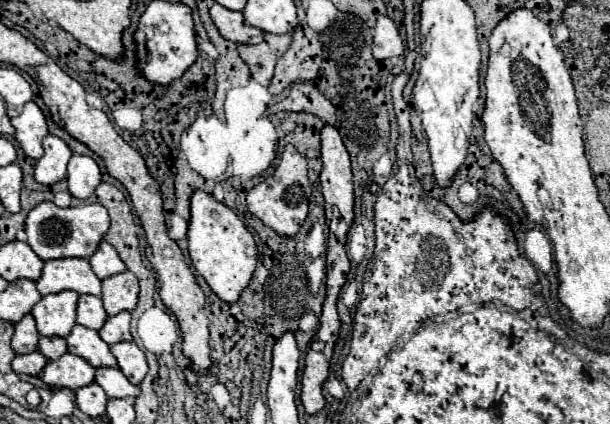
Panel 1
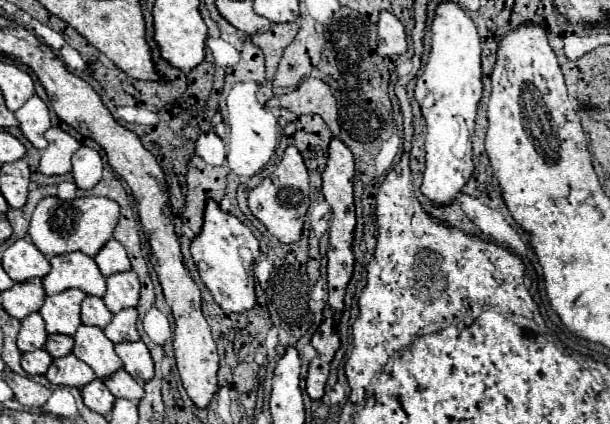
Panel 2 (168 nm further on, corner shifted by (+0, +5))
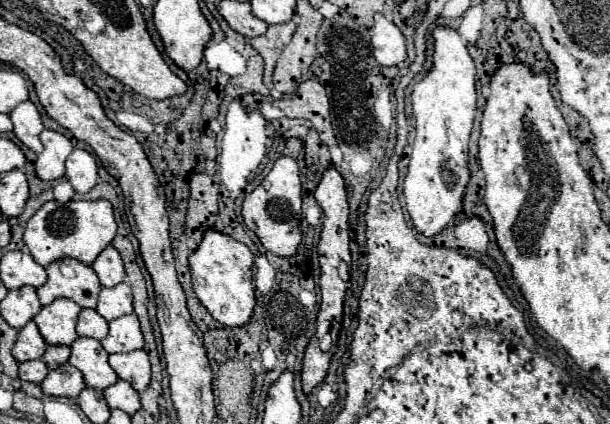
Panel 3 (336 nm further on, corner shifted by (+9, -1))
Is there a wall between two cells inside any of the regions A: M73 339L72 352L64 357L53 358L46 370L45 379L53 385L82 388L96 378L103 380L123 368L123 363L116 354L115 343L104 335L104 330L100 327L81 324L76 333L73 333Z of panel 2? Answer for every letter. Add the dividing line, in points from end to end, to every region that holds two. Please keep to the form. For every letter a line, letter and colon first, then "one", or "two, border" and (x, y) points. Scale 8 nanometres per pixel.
A: two, border (70, 352), (81, 359), (97, 377)

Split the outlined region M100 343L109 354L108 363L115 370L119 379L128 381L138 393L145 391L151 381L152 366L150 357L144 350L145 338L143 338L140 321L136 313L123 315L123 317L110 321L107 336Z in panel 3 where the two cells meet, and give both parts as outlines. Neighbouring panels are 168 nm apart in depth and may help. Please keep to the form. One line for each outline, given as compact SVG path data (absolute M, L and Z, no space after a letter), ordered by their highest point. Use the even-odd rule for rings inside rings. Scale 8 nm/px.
M136 313L110 321L107 336L100 343L108 354L130 353L130 351L144 349L145 338Z
M144 349L109 354L108 363L119 379L128 381L135 391L141 393L147 389L151 381L152 366L150 357Z

